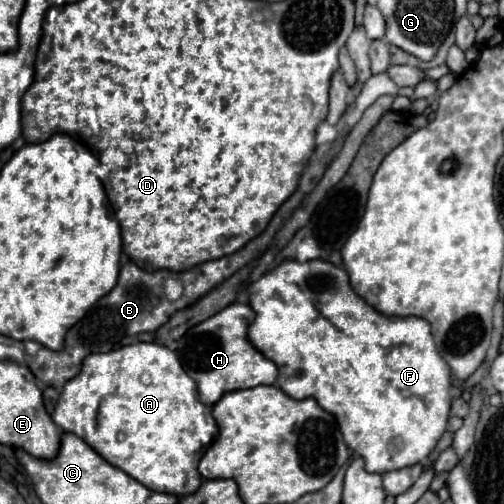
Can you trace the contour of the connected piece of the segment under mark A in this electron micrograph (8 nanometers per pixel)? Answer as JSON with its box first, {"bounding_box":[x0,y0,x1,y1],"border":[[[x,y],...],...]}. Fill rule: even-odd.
{"bounding_box":[52,343,218,497],"border":[[[160,343],[126,345],[116,351],[88,355],[82,361],[80,373],[64,385],[52,419],[62,431],[76,433],[110,465],[126,471],[144,487],[176,497],[192,495],[200,487],[198,461],[218,433],[212,409],[198,399],[196,383],[184,373],[176,353]]]}

